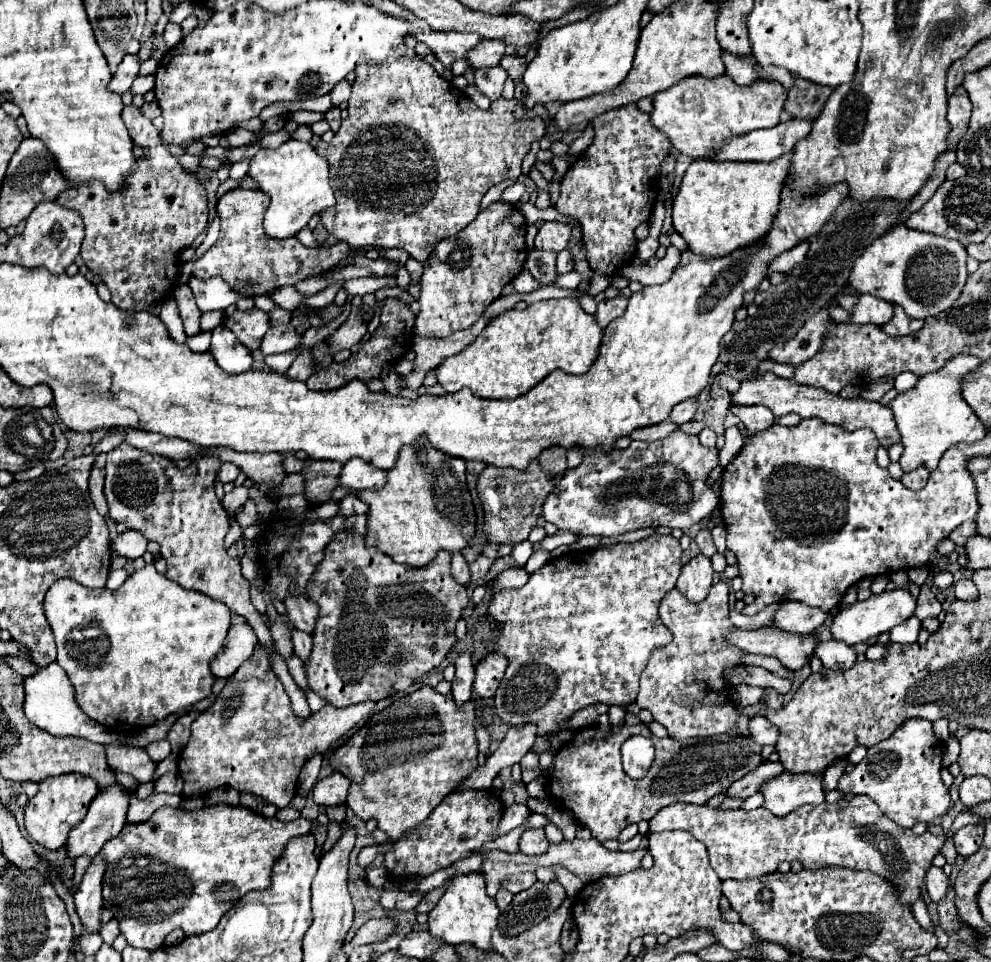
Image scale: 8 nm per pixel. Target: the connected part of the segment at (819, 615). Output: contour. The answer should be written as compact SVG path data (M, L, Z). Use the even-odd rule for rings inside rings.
M782 602L780 610L776 612L772 626L784 630L784 632L796 632L796 634L810 634L818 626L826 622L830 614L822 608L812 608L802 602Z

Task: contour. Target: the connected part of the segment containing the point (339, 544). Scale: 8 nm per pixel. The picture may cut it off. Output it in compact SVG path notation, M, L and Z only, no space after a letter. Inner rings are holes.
M340 530L324 548L324 560L316 566L312 580L306 584L306 598L318 604L318 620L312 632L312 654L304 662L310 690L336 708L366 700L382 700L392 684L396 692L404 692L412 682L438 668L454 646L454 626L468 604L466 586L458 584L450 574L450 554L438 552L428 568L408 568L394 562L378 548L368 548L364 536L352 530Z

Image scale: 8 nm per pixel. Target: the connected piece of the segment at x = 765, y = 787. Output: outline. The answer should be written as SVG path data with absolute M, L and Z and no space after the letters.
M782 772L762 784L760 790L764 794L764 808L776 816L784 816L802 804L822 804L826 798L822 782L824 774Z

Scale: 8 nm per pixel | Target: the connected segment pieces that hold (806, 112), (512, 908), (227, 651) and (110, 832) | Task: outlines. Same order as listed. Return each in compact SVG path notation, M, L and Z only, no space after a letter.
M794 76L794 86L788 90L784 110L792 118L812 120L822 112L822 106L830 94L832 94L832 88L814 84L810 80L800 78L800 76Z
M558 880L548 884L536 882L528 890L514 896L512 904L500 914L498 928L506 936L518 936L528 928L540 924L566 900L566 890Z
M248 622L230 626L224 650L212 660L214 676L230 678L240 668L240 664L252 656L256 644L258 644L258 638Z
M120 784L112 786L112 788L106 788L102 792L98 792L98 796L92 800L90 808L88 808L88 814L86 818L74 826L68 834L68 840L66 840L66 854L70 860L76 860L80 856L88 856L88 858L94 858L100 848L104 846L104 842L108 842L112 836L116 836L124 824L126 824L126 812L128 812L128 796L126 796L126 788L122 788Z

